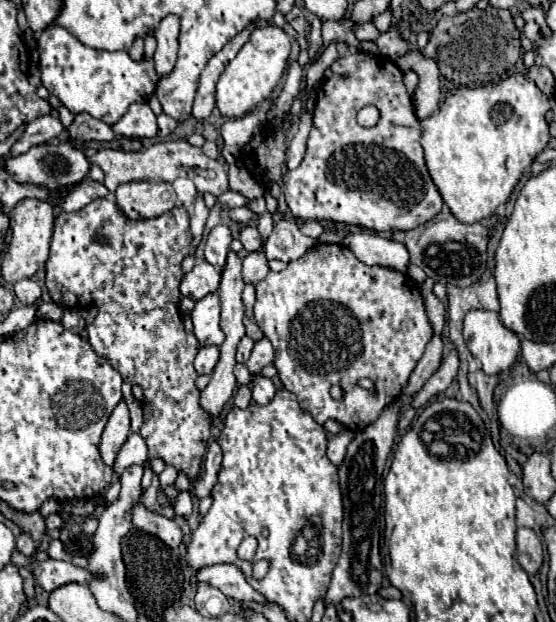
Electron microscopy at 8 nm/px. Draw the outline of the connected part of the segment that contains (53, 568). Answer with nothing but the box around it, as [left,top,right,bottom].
[32,559,92,591]

